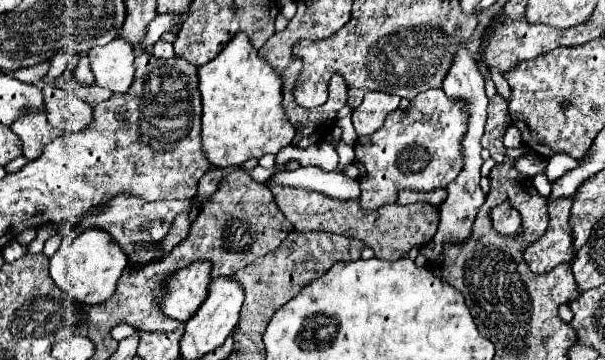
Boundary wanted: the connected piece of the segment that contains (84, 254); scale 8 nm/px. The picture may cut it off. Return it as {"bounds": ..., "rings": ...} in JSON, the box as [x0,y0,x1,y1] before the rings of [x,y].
{"bounds":[49,228,127,304],"rings":[[[87,228],[75,238],[63,238],[59,250],[51,258],[49,274],[71,298],[87,304],[101,304],[115,292],[115,284],[127,264],[127,254],[113,242],[111,234],[99,228]]]}

